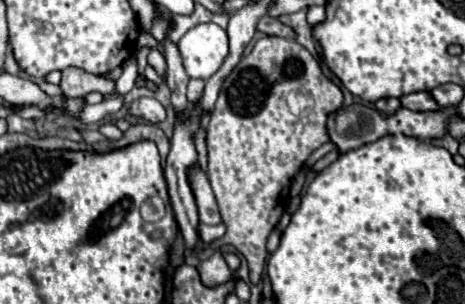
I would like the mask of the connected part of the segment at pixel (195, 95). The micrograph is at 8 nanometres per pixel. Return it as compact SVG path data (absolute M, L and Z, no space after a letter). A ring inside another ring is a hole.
M190 79L190 83L188 83L188 101L190 103L200 101L202 91L204 91L204 81L202 79Z

